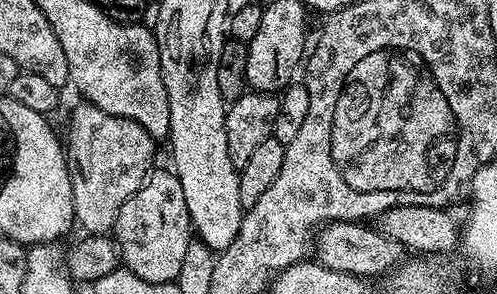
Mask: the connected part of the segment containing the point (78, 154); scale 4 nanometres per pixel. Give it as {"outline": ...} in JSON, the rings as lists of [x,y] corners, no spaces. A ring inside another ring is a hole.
{"outline":[[[85,101],[79,104],[70,115],[70,147],[68,143],[68,159],[77,175],[72,178],[74,218],[83,232],[106,235],[113,232],[124,201],[146,182],[156,140],[136,121],[104,113]]]}

